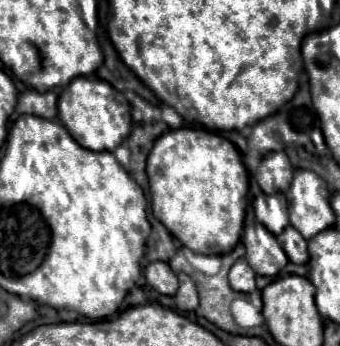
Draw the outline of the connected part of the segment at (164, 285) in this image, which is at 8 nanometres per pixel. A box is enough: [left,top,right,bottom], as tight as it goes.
[145,262,177,296]

